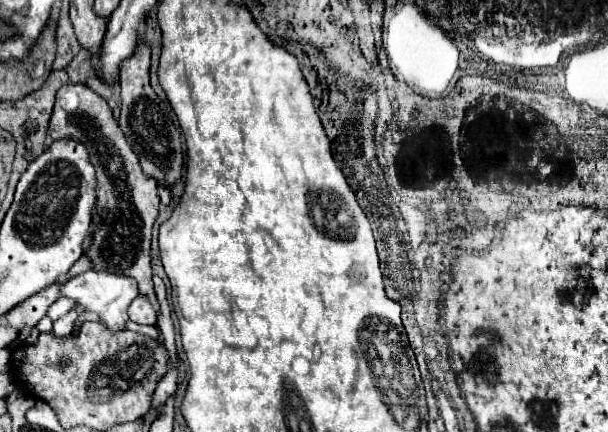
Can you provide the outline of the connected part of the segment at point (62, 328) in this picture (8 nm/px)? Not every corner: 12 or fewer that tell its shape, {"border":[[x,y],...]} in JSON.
{"border":[[71,310],[53,322],[57,336],[71,334],[81,310]]}

